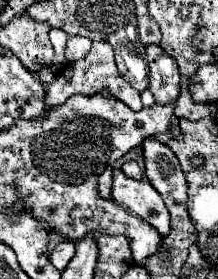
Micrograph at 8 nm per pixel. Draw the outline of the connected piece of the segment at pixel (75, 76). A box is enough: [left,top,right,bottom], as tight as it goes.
[47,42,143,110]

